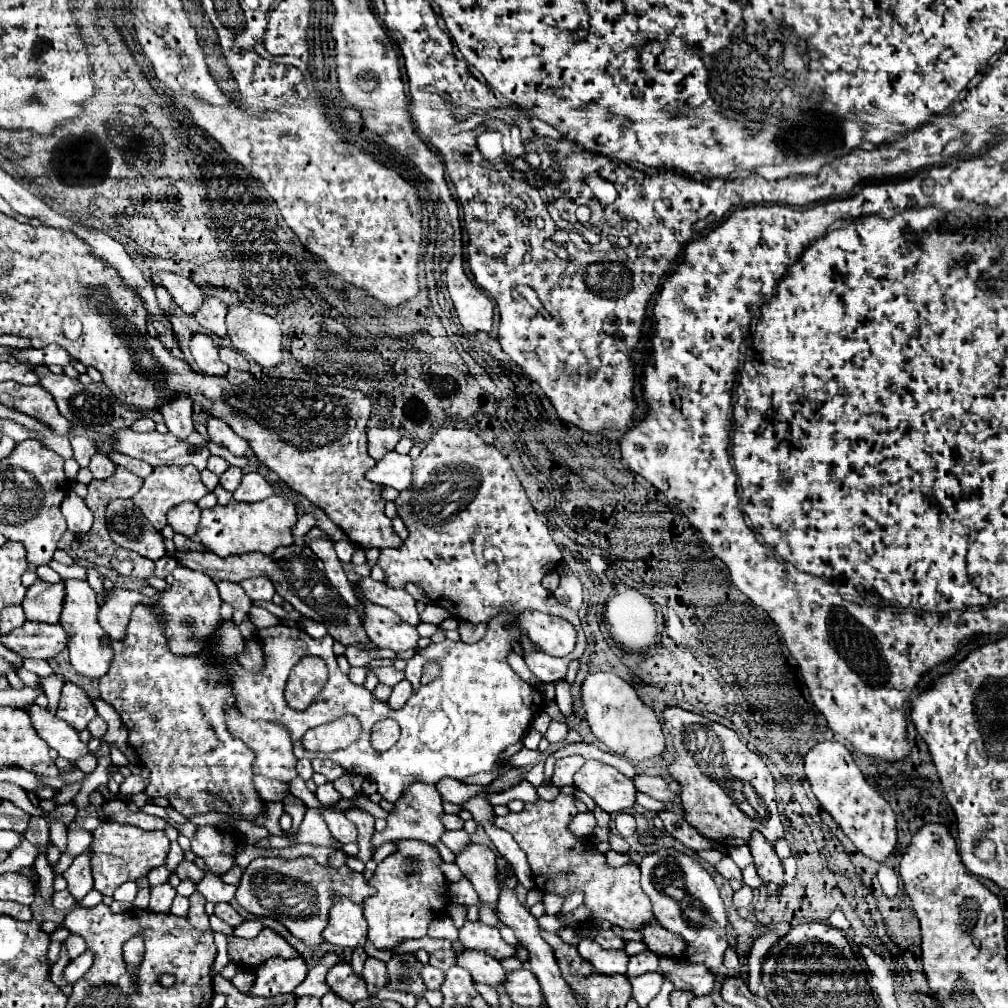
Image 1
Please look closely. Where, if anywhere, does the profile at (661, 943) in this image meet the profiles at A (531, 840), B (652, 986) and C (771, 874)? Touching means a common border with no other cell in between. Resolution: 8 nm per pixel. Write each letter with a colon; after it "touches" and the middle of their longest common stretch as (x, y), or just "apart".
A: touches (645, 923)
B: apart
C: apart

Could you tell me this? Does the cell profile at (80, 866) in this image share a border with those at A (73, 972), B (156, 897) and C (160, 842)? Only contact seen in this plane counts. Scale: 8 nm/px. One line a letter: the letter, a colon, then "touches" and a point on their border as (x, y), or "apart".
A: apart
B: apart
C: touches (90, 870)

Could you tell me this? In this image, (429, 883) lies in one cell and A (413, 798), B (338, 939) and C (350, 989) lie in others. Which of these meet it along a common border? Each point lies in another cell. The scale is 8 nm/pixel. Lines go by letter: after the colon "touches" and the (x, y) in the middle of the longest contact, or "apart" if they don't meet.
A: touches (415, 839)
B: touches (366, 921)
C: apart

